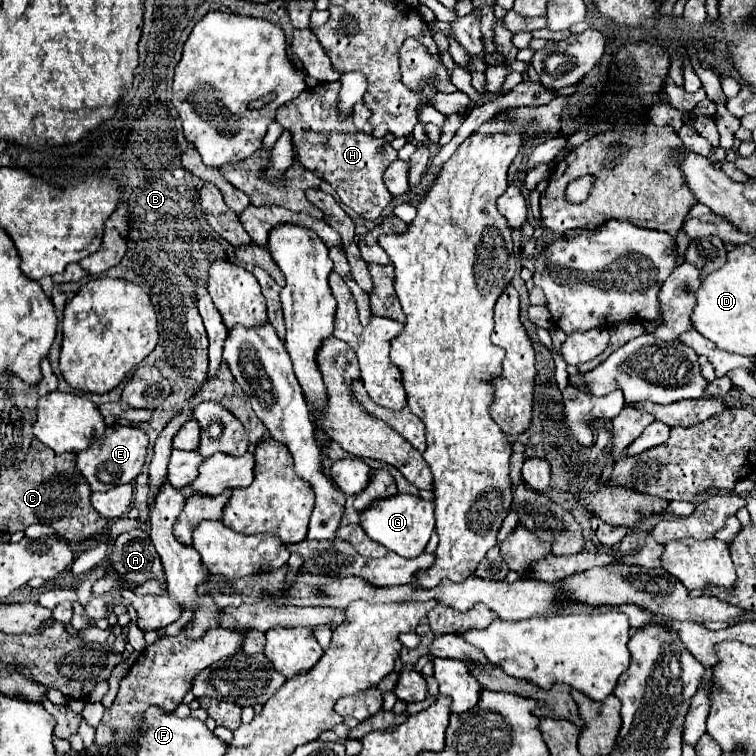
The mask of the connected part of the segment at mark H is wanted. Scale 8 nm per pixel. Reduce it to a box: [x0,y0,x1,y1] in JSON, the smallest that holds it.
[276,81,396,221]

